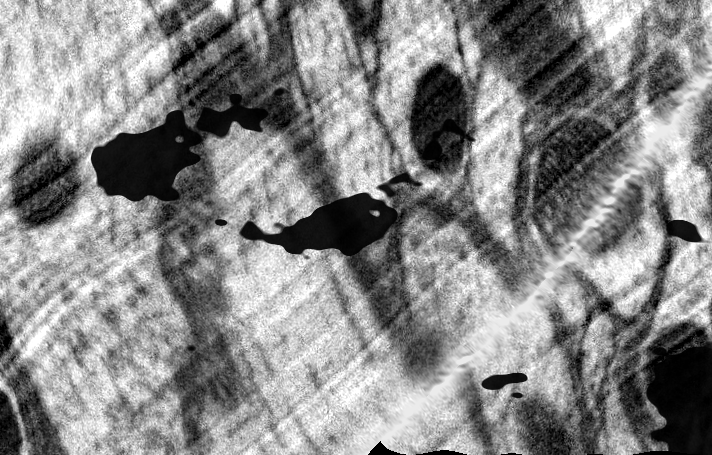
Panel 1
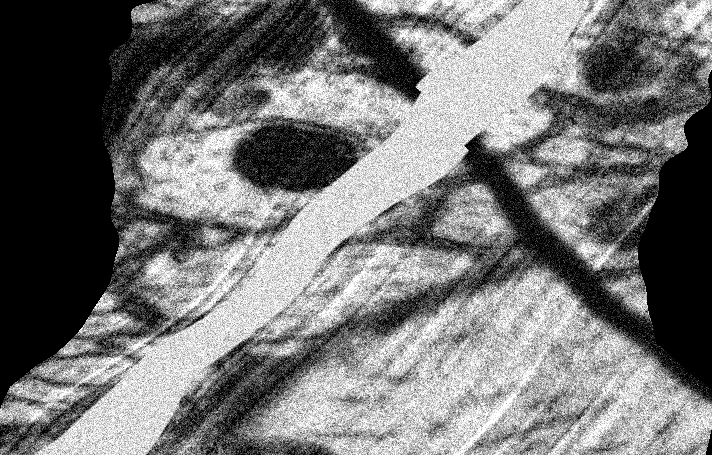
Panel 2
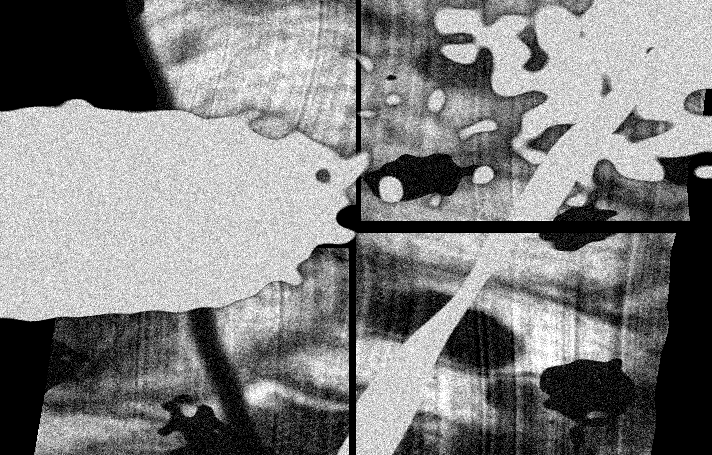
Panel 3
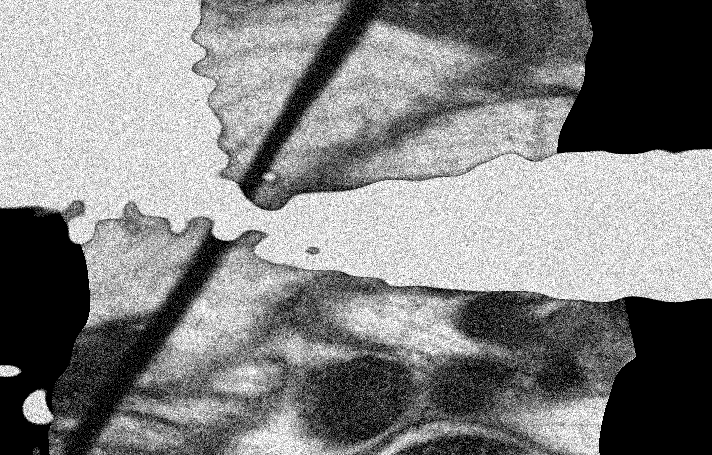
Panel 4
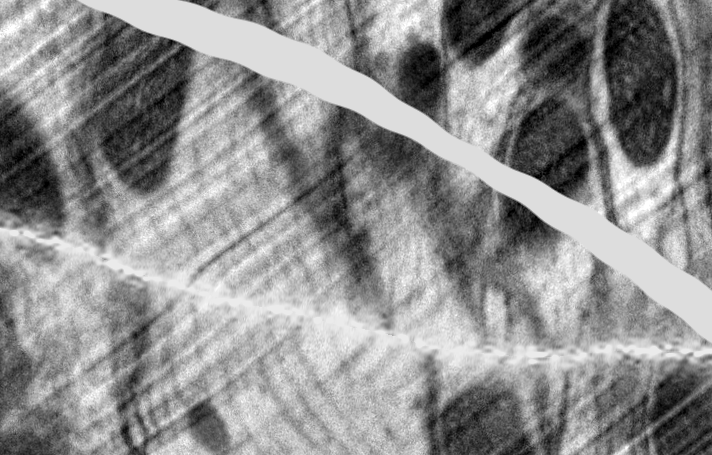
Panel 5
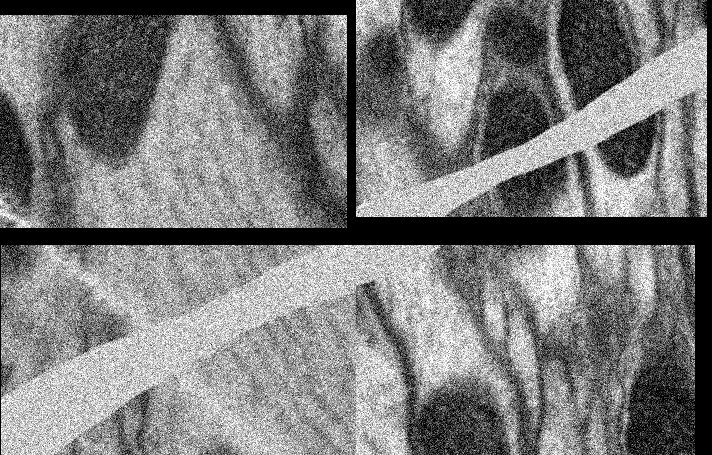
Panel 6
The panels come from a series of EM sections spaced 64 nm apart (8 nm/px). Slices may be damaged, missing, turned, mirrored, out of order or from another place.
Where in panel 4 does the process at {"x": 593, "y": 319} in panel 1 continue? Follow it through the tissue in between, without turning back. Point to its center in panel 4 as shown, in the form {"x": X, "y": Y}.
{"x": 177, "y": 410}

